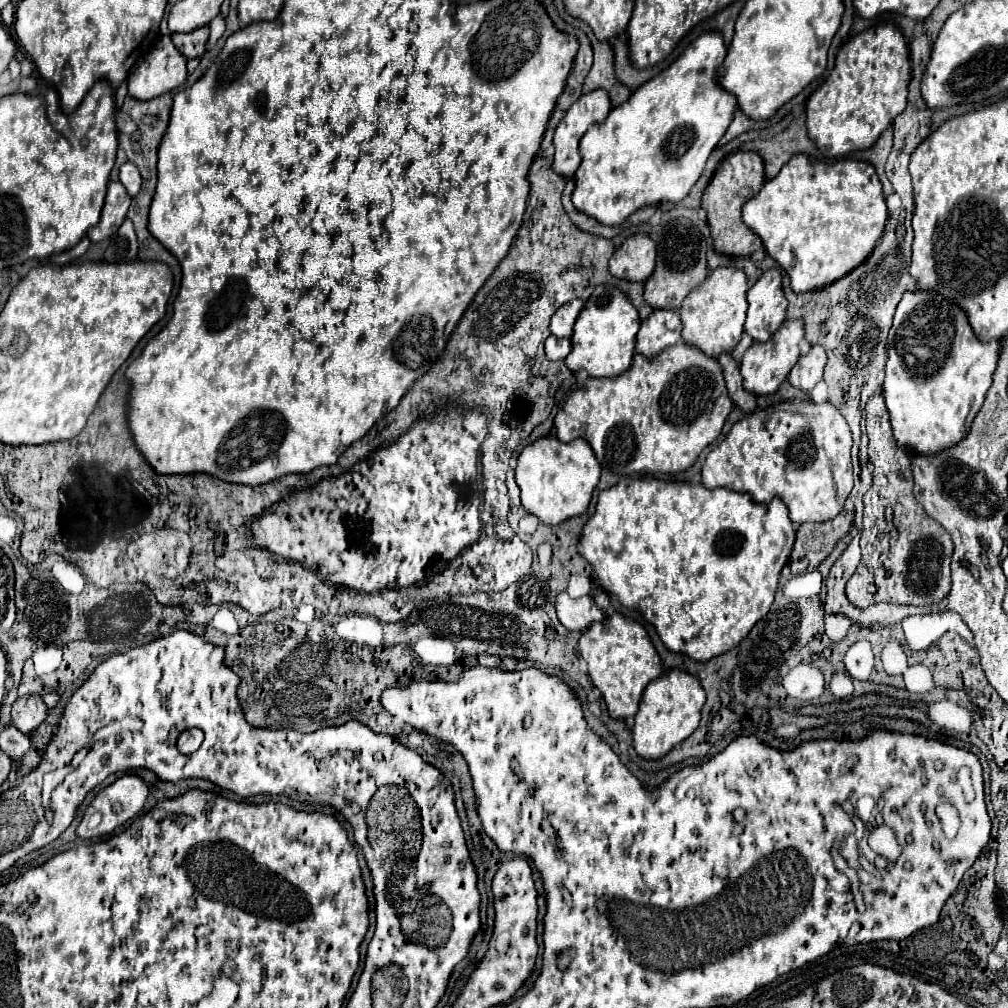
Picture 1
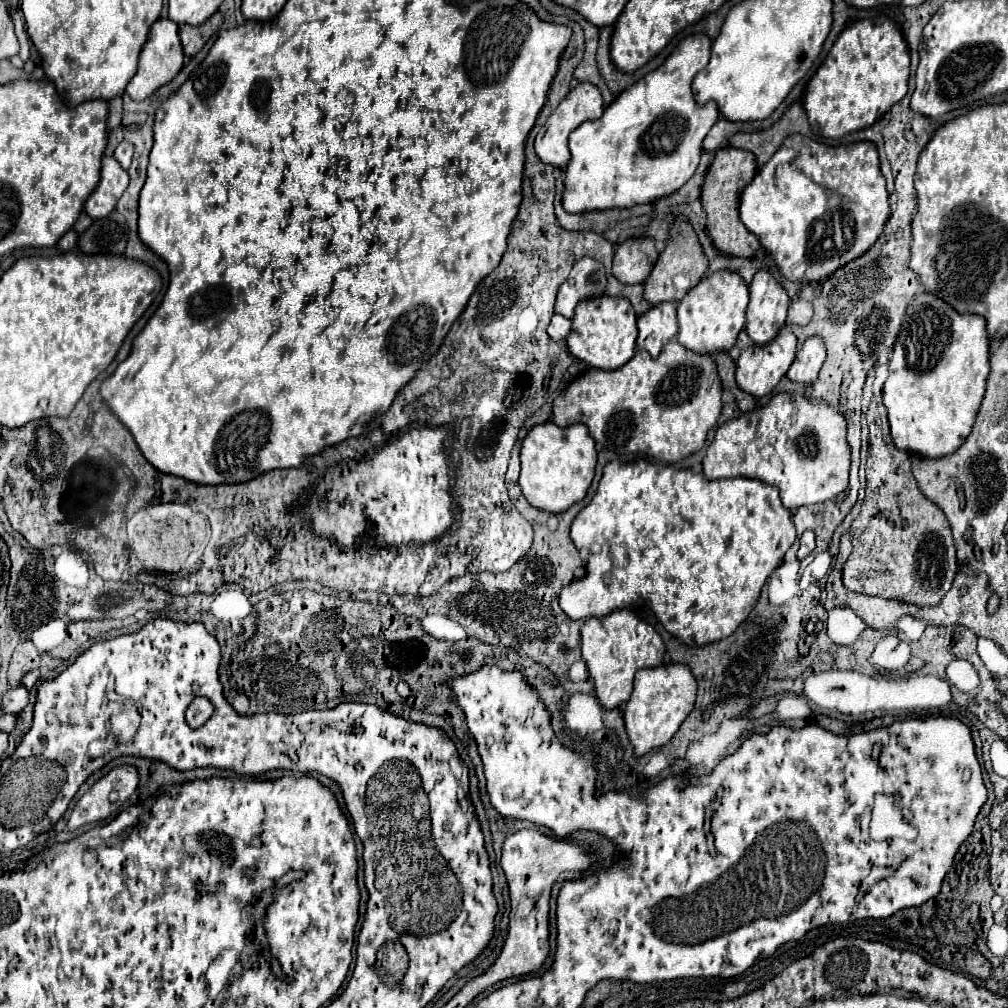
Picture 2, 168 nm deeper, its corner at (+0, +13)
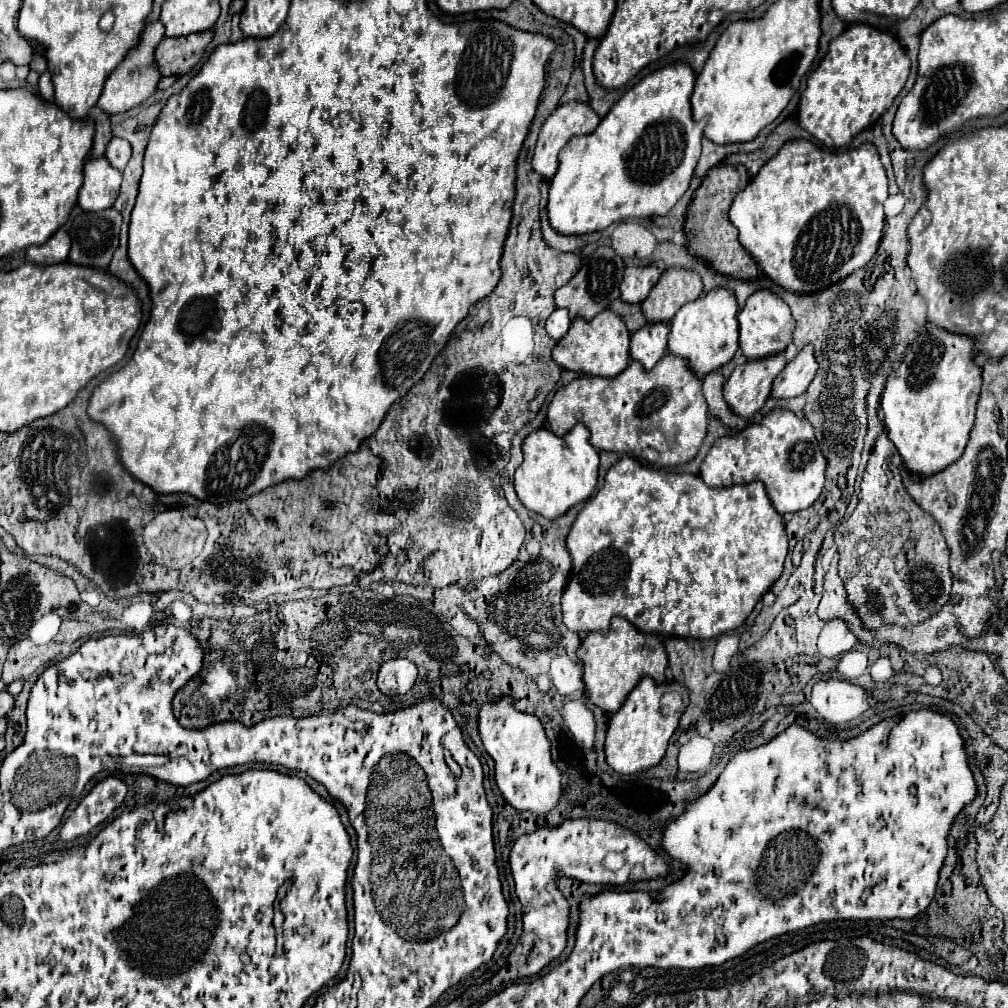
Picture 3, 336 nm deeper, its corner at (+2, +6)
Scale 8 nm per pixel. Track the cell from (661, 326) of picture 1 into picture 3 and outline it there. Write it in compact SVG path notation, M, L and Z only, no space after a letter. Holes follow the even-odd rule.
M647 323L631 335L631 359L641 361L647 371L653 369L667 353L667 335L667 323Z

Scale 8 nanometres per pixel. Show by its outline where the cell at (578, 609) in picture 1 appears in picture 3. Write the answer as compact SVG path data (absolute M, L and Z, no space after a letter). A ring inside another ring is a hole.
M633 457L619 459L605 475L603 489L595 493L583 507L583 511L577 515L569 537L567 537L567 549L573 557L573 569L569 583L565 587L565 593L561 597L561 611L563 611L563 623L571 631L607 631L609 621L613 615L625 617L635 627L639 627L643 633L663 633L671 637L683 637L683 639L715 639L717 635L723 635L727 631L733 631L743 625L743 621L753 611L755 603L763 593L771 589L771 585L779 579L783 571L783 561L789 551L789 541L785 533L785 525L781 515L775 511L765 485L761 481L753 483L741 483L731 487L707 487L698 475L687 475L687 473L669 473L663 469L651 469L645 467L641 461Z

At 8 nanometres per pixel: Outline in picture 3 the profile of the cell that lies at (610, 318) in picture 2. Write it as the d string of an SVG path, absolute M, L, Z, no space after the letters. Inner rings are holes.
M609 309L601 311L591 321L575 319L569 327L569 333L555 345L553 359L563 369L577 371L577 373L587 373L587 375L597 375L597 377L615 377L615 375L619 375L631 361L629 331L625 327L625 321Z

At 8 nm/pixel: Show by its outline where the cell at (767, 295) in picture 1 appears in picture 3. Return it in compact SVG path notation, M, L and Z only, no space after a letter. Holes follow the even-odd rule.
M769 289L755 291L747 299L743 311L739 311L737 319L739 319L739 347L743 349L747 359L761 359L785 351L787 343L791 341L791 333L795 329L795 319L791 317L787 303Z

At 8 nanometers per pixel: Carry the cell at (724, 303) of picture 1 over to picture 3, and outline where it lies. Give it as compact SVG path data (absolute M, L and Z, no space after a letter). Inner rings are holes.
M715 287L699 299L683 305L671 319L669 331L669 353L689 361L697 375L707 375L731 361L739 349L739 323L737 323L737 301L733 291L727 287Z

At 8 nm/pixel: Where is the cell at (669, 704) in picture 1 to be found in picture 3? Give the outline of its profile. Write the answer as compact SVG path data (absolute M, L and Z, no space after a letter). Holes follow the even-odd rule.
M643 677L637 683L637 687L631 691L631 695L627 697L623 707L609 719L609 729L607 729L607 739L605 739L605 755L607 755L609 767L621 775L629 775L629 773L645 771L645 769L657 765L663 759L663 755L667 751L667 743L673 737L687 705L689 705L689 691L685 685L675 683L675 681L673 683L655 683L651 677ZM669 691L675 691L683 697L683 707L679 707L677 713L673 713L673 715L663 715L661 699Z

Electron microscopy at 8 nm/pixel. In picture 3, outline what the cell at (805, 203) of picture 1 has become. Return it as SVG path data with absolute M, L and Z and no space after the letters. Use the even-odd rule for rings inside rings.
M795 139L781 147L747 189L735 197L729 219L739 229L741 245L777 285L797 293L817 293L861 269L875 255L885 225L885 199L887 175L875 145L865 143L851 151L829 151L819 149L811 141Z

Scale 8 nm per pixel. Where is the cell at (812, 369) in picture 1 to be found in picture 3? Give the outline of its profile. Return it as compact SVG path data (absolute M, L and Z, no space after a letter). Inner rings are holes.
M805 345L795 359L791 359L785 367L783 373L773 383L773 393L771 397L777 399L787 399L787 397L797 397L803 395L813 381L817 371L817 361L813 355L813 347Z

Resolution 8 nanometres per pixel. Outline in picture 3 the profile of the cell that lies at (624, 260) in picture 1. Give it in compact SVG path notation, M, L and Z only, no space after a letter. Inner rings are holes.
M655 263L645 265L645 267L625 267L623 271L623 281L621 281L621 299L625 303L641 303L655 281L659 279L659 269Z

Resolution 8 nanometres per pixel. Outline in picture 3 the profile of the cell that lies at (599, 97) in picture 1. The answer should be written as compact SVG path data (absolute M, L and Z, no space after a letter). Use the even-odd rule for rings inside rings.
M569 101L559 105L543 123L533 155L533 169L545 179L553 179L559 169L559 151L575 135L587 135L599 125L599 115L589 103Z

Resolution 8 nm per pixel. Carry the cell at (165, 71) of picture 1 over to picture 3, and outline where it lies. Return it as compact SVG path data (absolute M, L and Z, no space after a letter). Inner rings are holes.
M153 21L153 23L147 23L145 27L145 33L143 33L143 39L139 43L137 49L133 49L129 53L129 57L125 59L125 63L121 63L121 67L117 67L105 81L105 87L103 87L103 93L97 101L97 105L113 115L113 113L121 113L121 111L129 111L133 107L137 107L139 103L143 103L145 99L149 99L155 91L157 91L157 85L159 85L159 79L163 77L159 67L157 67L157 61L155 61L155 49L157 45L165 39L165 27L161 21Z

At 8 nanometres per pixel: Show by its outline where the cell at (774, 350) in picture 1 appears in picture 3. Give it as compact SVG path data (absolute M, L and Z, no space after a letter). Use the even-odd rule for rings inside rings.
M785 353L737 365L731 377L725 381L725 401L737 415L751 419L771 395L773 381L785 367Z

